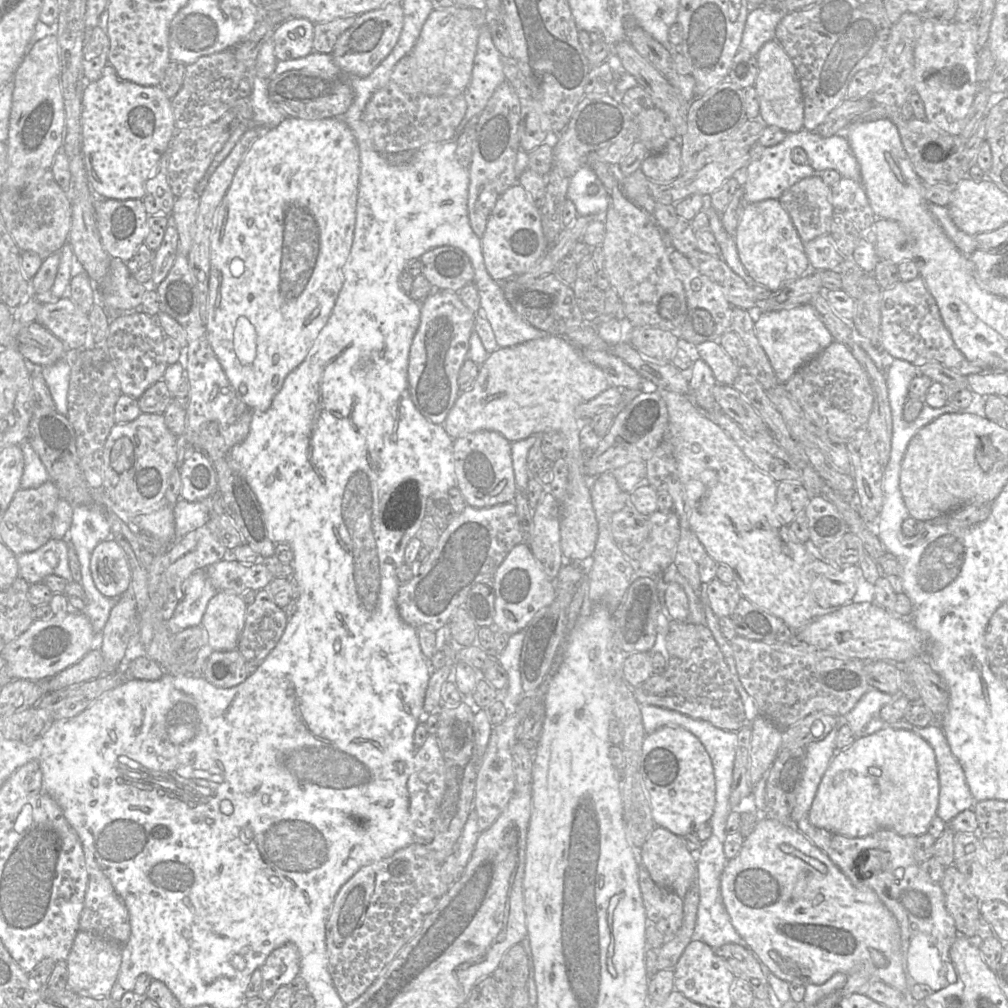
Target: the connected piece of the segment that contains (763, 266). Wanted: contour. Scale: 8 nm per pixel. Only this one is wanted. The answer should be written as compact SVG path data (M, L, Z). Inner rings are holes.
M778 199L745 205L734 238L738 256L746 272L756 283L772 292L801 278L810 270L804 243Z

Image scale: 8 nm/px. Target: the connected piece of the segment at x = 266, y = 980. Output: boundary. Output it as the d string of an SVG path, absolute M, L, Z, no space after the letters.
M293 943L273 950L260 968L262 984L258 997L269 1002L278 989L290 983L300 973L300 953Z

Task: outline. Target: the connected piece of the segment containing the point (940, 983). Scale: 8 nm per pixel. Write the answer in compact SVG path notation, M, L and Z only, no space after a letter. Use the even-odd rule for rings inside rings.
M917 933L911 940L907 967L915 981L928 985L934 992L948 984L938 949L925 933Z

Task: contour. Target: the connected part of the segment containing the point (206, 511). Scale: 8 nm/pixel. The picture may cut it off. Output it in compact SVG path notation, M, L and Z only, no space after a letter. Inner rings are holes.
M180 498L173 505L176 540L206 524L210 518L210 498L188 502Z

